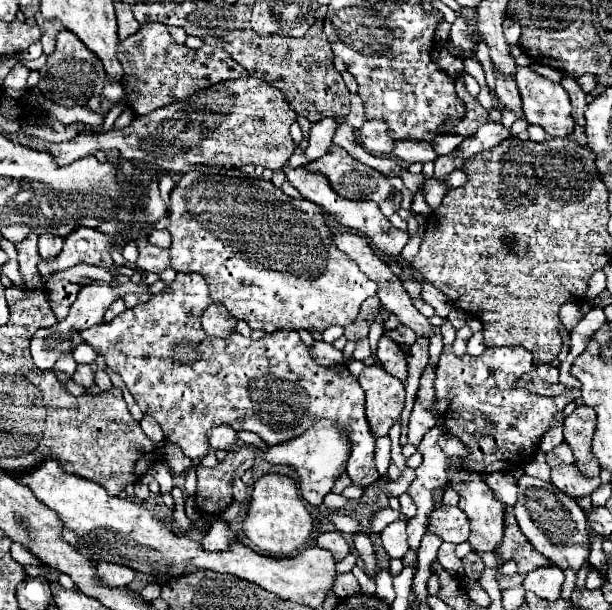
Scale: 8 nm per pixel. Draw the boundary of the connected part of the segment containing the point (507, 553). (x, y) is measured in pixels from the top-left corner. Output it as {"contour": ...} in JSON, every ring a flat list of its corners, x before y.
{"contour":[[514,506,506,508,506,526,504,526,504,538,502,544,494,550,500,556,500,564,514,560,518,564,516,574,512,576,498,576,500,588,512,588,512,586,522,586,526,574,530,570,536,570,540,566,550,566,546,556,542,556,534,546,526,540,526,536,520,532,516,518,514,518]]}

